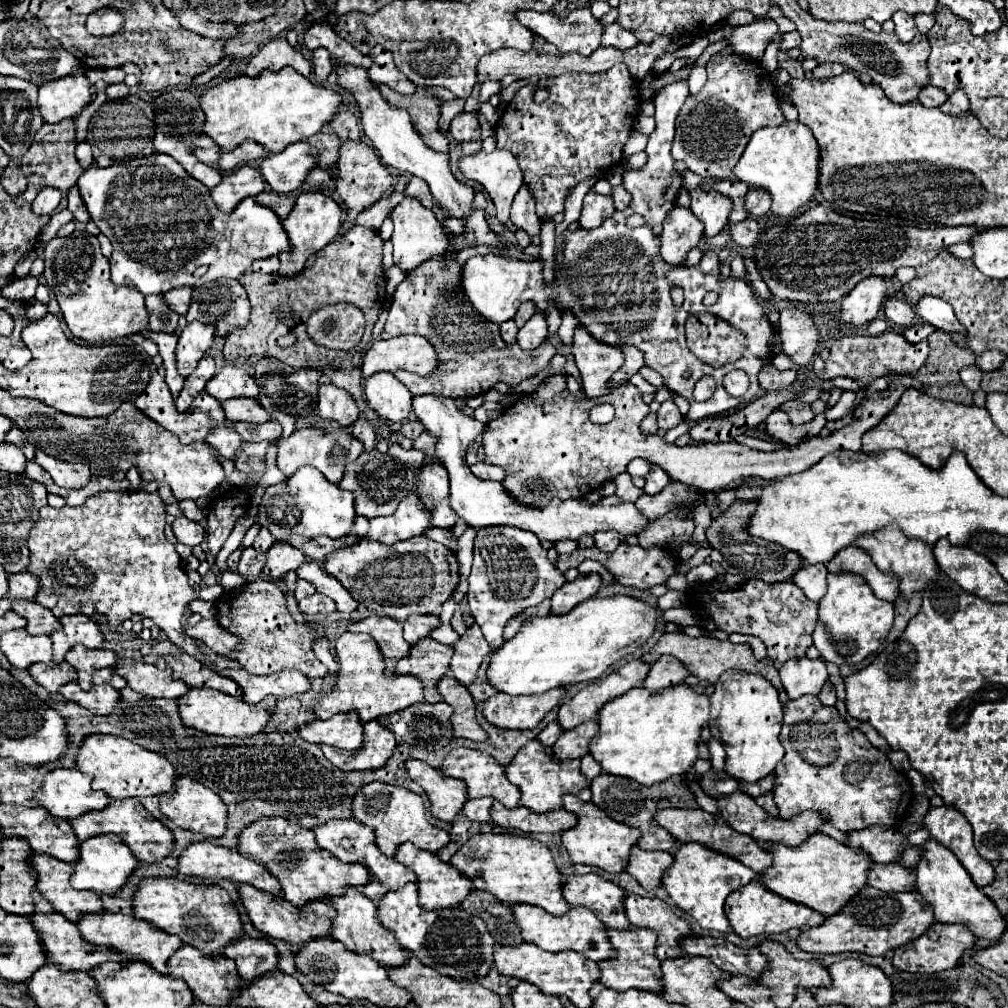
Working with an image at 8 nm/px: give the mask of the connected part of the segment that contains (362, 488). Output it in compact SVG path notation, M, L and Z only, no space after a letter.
M373 450L373 452L363 452L353 464L349 464L339 486L343 490L353 492L357 514L365 518L389 516L397 508L399 500L415 490L415 474L399 458L393 458L391 454L379 454L377 450Z

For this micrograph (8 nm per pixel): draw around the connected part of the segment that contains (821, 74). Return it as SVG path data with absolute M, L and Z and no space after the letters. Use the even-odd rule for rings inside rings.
M819 64L813 70L813 78L833 78L837 74L843 74L847 68L843 64Z

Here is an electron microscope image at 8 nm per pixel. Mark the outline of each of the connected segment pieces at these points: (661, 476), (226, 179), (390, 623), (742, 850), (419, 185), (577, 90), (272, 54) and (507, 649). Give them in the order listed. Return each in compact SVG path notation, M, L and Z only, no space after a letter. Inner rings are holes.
M655 466L647 476L645 476L645 492L647 494L657 494L657 492L661 492L669 482L671 482L671 478L669 478L669 474L663 470L663 468L659 468L659 466Z
M241 166L233 172L225 172L221 184L211 188L211 198L221 212L233 212L233 208L247 196L255 196L265 190L265 180L259 170Z
M371 616L371 618L359 620L355 624L349 624L347 630L349 632L367 632L375 638L375 642L379 644L379 648L385 656L385 662L387 662L385 672L389 672L389 674L393 674L393 666L397 664L397 660L409 656L409 648L413 648L403 638L403 624L393 618Z
M697 808L697 810L661 810L661 812L655 814L655 820L667 832L671 832L671 836L677 838L679 842L701 842L701 844L717 850L717 852L733 856L735 860L743 862L745 866L749 866L757 874L765 872L765 868L769 868L771 862L773 862L771 860L771 856L773 856L771 852L761 848L751 836L735 832L719 814L711 814L711 812L705 812L701 808Z
M411 178L411 182L409 182L409 192L405 192L407 196L417 196L427 208L433 208L433 196L431 196L431 192L429 192L429 188L427 188L427 184L421 180L421 178Z
M623 64L609 68L609 72L597 72L597 74L567 72L565 76L555 76L555 78L545 76L539 82L541 84L553 82L551 86L547 86L549 98L541 104L533 102L533 92L541 84L531 84L531 82L525 84L505 108L501 120L495 126L495 136L497 136L497 148L511 150L519 160L519 166L523 168L525 184L537 202L537 216L541 220L551 220L555 214L563 212L565 198L579 182L599 176L611 166L621 164L623 148L631 136L633 118L639 110L639 88Z
M273 38L249 60L245 74L257 76L265 68L267 70L281 70L283 66L291 66L303 76L311 74L311 62L301 52L293 50L293 46L289 46L285 38Z
M669 590L657 600L657 606L651 606L639 598L631 596L591 596L589 600L577 604L573 612L567 612L565 616L545 616L545 618L529 618L521 624L519 632L499 648L497 654L491 656L489 662L489 682L499 690L507 694L543 694L555 686L567 686L567 684L577 684L577 682L587 682L587 680L597 680L601 678L603 672L615 662L619 662L623 656L631 654L635 648L643 646L655 632L657 620L663 616L665 610L669 608L679 608L685 604L685 596L677 590Z

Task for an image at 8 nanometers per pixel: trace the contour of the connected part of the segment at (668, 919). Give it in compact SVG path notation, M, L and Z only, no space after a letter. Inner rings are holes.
M627 894L623 898L625 914L633 926L651 928L659 934L655 956L659 960L683 956L679 948L679 938L691 934L689 924L673 914L671 906L659 898L643 898L637 894Z

